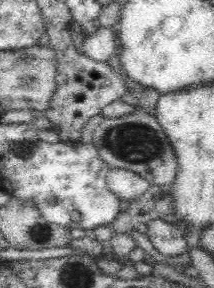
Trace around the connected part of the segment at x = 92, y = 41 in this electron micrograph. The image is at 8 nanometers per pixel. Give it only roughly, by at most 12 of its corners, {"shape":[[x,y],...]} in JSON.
{"shape":[[101,26],[85,37],[78,52],[108,63],[116,55],[115,28]]}

